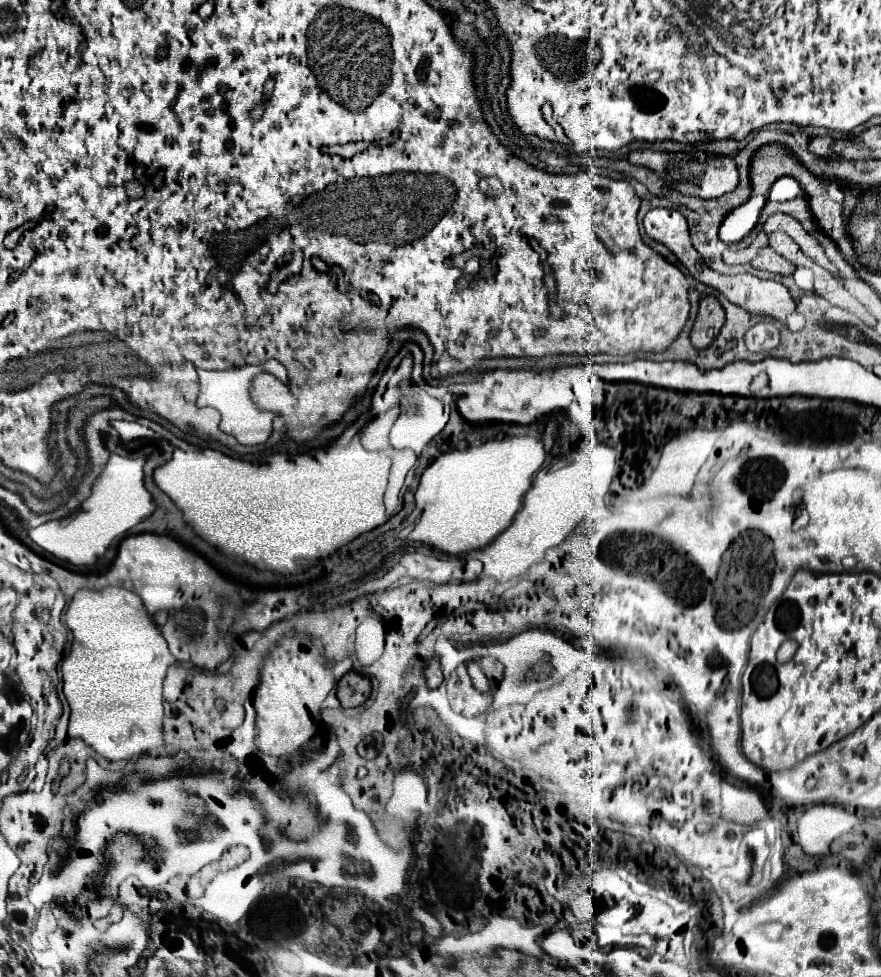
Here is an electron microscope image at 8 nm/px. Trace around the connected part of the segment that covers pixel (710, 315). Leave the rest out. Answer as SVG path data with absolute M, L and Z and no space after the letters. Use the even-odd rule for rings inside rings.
M704 297L700 301L698 315L696 315L694 327L690 331L690 341L696 349L708 347L714 341L714 337L718 335L720 327L724 325L724 309L722 309L722 317L720 317L720 309L722 309L722 305L714 297Z

